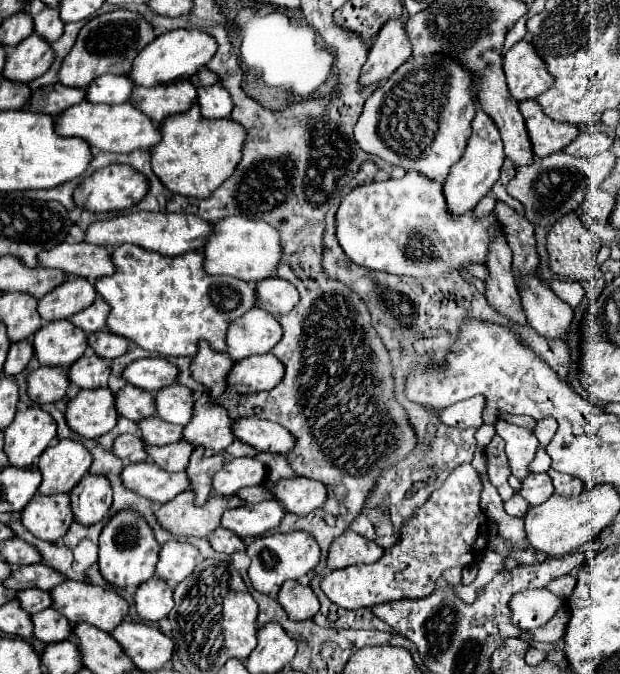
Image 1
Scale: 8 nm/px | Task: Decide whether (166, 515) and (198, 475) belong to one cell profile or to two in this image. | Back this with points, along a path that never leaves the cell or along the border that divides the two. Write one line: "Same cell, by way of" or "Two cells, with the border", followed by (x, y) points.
Two cells, with the border (188, 490), (192, 490), (192, 492), (194, 493), (194, 506), (197, 507), (202, 507), (207, 502), (207, 499), (209, 499), (209, 497), (214, 494)

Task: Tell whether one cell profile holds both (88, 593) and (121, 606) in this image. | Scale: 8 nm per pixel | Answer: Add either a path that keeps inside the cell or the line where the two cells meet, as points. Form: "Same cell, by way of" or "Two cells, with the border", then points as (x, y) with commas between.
Same cell, by way of (104, 603)

